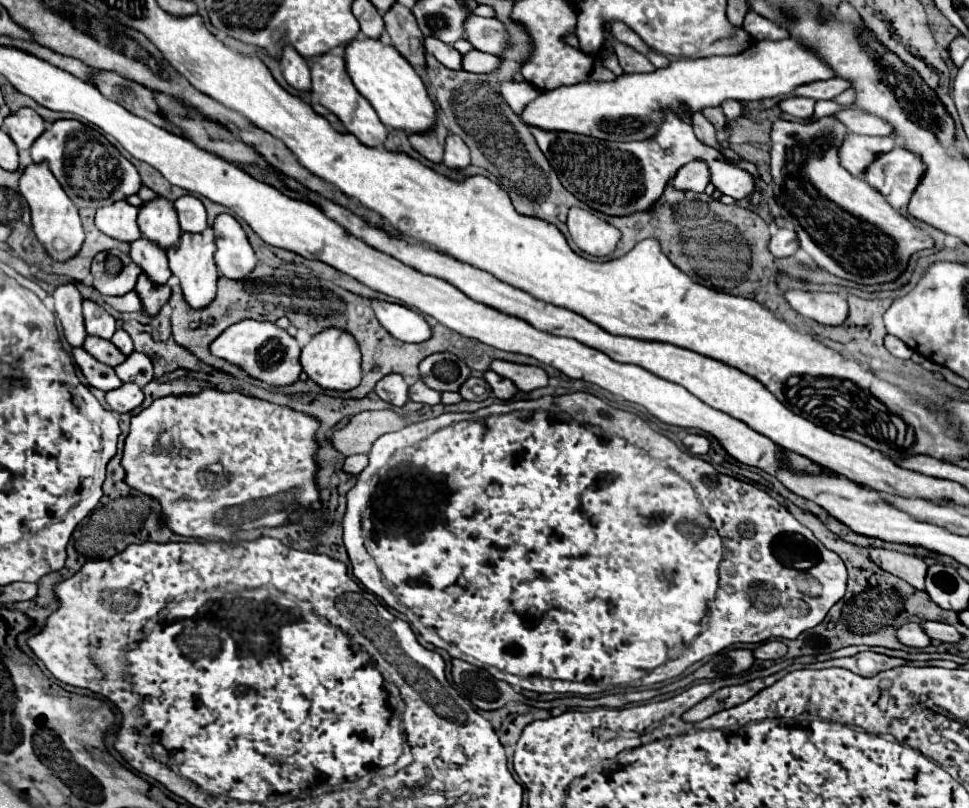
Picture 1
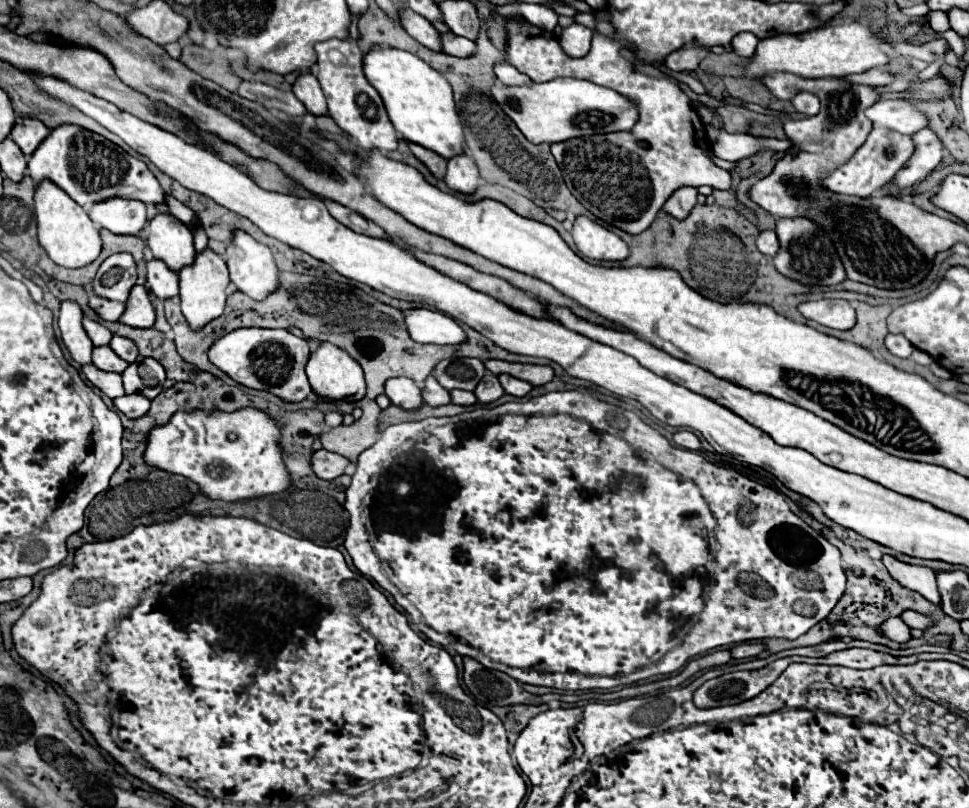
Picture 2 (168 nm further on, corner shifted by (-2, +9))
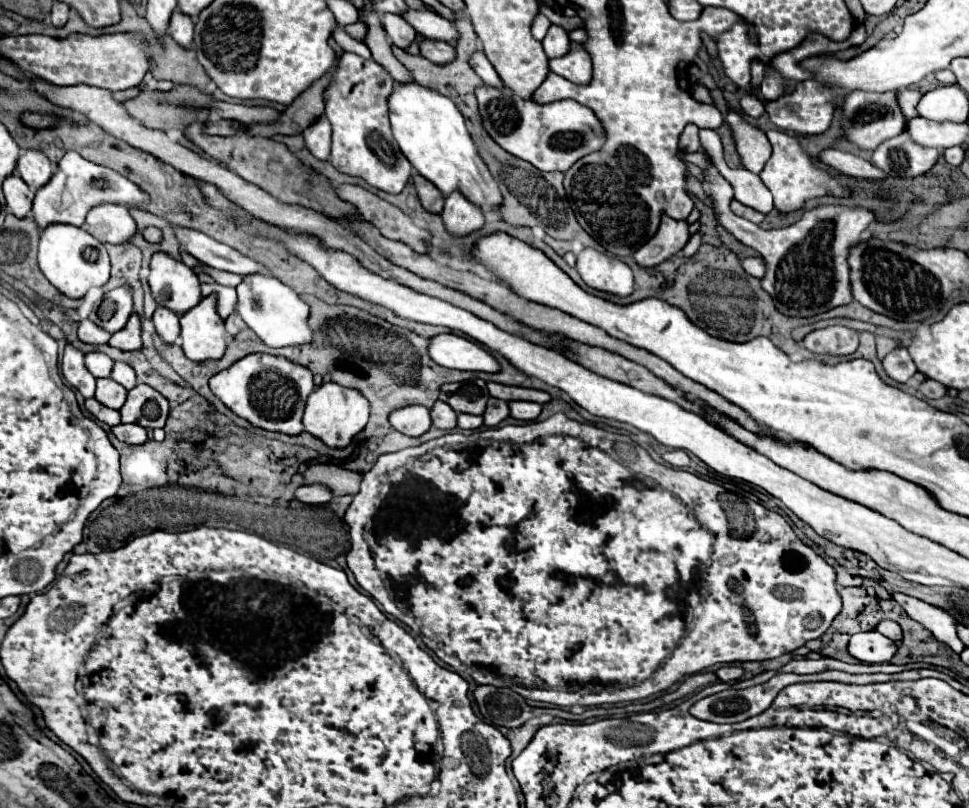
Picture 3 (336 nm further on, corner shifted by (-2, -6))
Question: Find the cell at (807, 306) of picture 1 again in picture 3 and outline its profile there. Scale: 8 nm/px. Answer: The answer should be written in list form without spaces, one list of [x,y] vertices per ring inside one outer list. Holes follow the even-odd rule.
[[[832,325],[812,331],[802,343],[808,351],[818,355],[852,355],[858,349],[858,333],[842,325]]]

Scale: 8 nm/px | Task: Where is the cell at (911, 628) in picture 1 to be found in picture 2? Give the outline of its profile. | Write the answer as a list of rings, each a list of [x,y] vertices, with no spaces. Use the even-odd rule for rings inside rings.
[[[890,618],[890,620],[886,620],[886,622],[880,626],[880,630],[882,630],[890,640],[904,644],[904,642],[908,642],[908,640],[912,638],[912,634],[910,634],[908,624],[902,624],[902,622],[904,622],[902,618]]]

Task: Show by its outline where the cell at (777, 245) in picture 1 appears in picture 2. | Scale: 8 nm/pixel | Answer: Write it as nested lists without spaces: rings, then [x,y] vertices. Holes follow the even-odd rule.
[[[764,230],[758,240],[756,240],[756,246],[762,254],[768,254],[768,256],[776,256],[776,252],[780,250],[780,244],[778,244],[778,236],[774,230]]]

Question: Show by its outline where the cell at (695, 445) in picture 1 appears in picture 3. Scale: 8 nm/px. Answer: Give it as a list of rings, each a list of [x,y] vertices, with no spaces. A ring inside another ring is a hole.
[[[680,449],[666,451],[666,453],[662,455],[662,459],[664,459],[668,465],[672,465],[672,467],[688,467],[688,465],[690,465],[690,457],[688,457],[684,451],[680,451]]]

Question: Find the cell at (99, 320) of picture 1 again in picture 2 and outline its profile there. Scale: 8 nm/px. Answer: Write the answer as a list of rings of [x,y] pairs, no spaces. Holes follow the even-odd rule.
[[[84,316],[82,324],[84,324],[86,334],[88,334],[90,340],[94,342],[94,346],[102,346],[102,344],[108,344],[108,342],[110,342],[112,334],[110,334],[110,330],[108,330],[104,324],[100,324],[100,322],[96,322],[96,320],[88,318],[88,316]]]

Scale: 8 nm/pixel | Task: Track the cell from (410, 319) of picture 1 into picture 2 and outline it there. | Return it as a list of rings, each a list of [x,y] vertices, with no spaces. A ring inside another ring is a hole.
[[[410,308],[410,310],[404,310],[404,326],[410,334],[410,338],[414,342],[420,342],[420,344],[460,344],[462,340],[466,340],[466,334],[464,330],[446,314],[438,312],[438,310],[430,310],[430,308]]]

